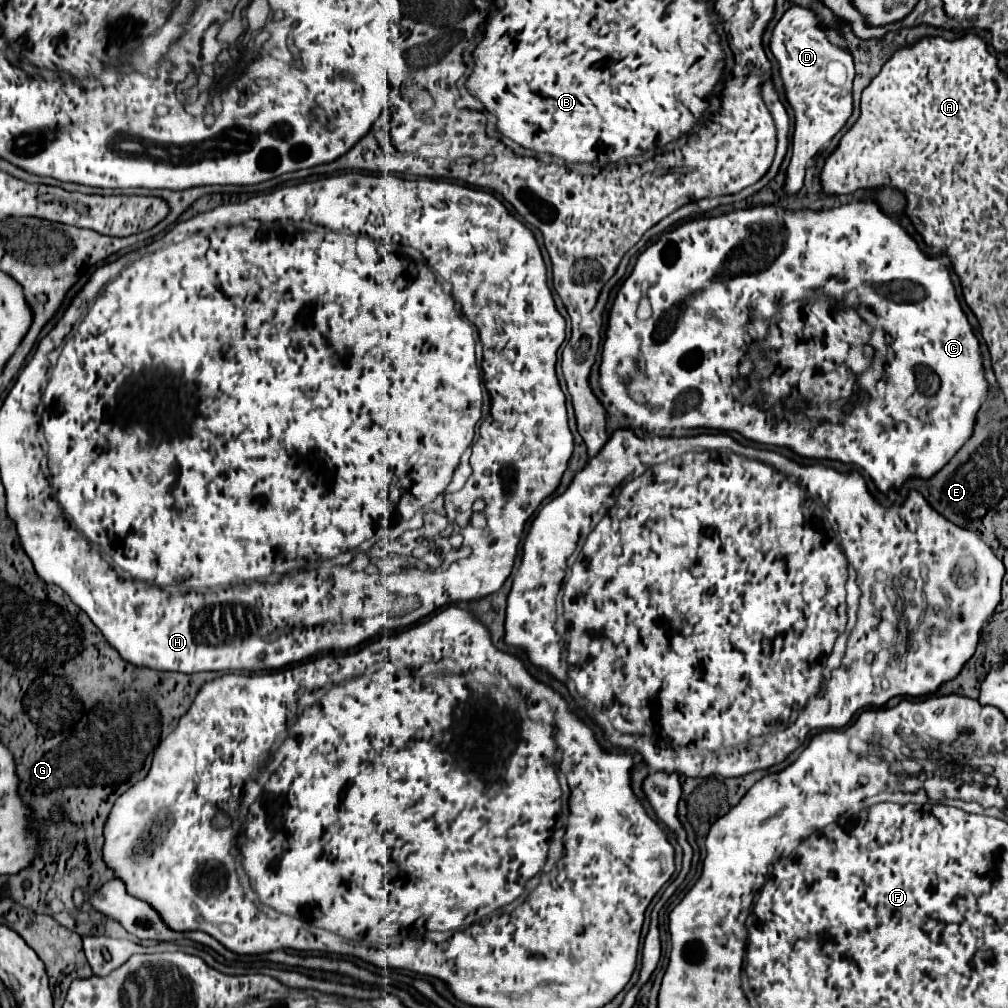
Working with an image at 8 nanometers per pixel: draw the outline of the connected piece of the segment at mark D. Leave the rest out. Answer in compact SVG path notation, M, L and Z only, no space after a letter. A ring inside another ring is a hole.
M790 6L782 18L776 22L776 26L772 28L772 36L770 36L770 52L774 54L778 66L780 66L780 78L782 78L782 84L784 84L784 90L786 90L786 100L790 102L792 110L794 110L794 134L792 134L792 158L790 158L790 164L788 164L788 170L786 170L786 180L784 180L784 186L782 186L782 192L786 196L796 196L800 192L800 188L804 186L804 172L806 172L806 164L808 160L826 144L830 142L838 132L840 128L846 124L846 120L850 118L852 114L852 80L854 80L854 62L852 62L852 56L836 46L832 46L824 32L820 30L820 26L816 24L816 16L808 10L808 8L802 8L802 6ZM830 62L840 62L846 70L846 80L844 84L832 84L826 76L826 70L828 70L828 64Z

